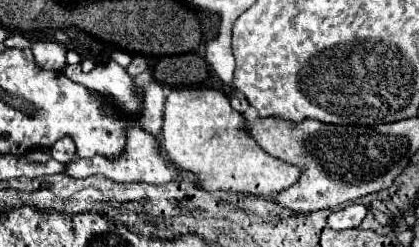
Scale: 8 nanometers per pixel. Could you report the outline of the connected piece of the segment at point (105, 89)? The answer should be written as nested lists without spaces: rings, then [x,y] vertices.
[[[115,61],[97,65],[89,73],[85,73],[81,69],[81,65],[69,65],[69,67],[65,67],[65,75],[71,77],[71,81],[75,81],[75,83],[87,85],[93,91],[97,91],[105,97],[111,97],[113,101],[117,101],[117,105],[125,105],[125,109],[129,109],[131,115],[141,111],[143,99],[135,95],[133,79]]]

